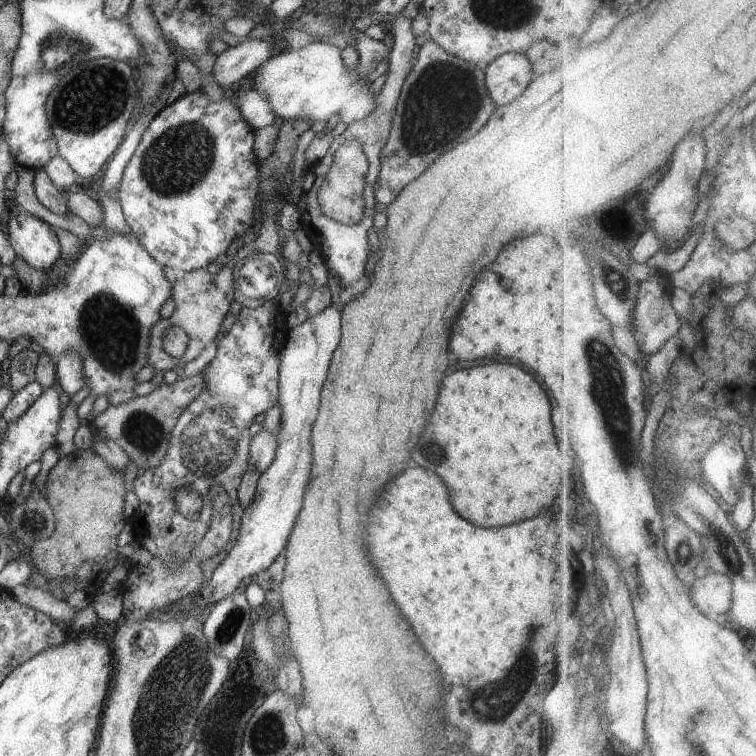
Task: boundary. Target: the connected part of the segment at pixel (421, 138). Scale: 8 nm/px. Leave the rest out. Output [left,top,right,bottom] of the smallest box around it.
[374,42,496,207]

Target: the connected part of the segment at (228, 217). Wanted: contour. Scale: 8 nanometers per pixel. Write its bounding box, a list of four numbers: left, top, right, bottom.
[119,91,260,275]

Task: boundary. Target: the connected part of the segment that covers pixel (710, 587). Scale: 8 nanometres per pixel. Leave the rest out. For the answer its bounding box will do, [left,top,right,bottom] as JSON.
[690,571,735,619]

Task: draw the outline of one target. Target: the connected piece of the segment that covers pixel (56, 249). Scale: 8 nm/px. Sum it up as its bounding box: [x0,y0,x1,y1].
[6,212,62,270]

